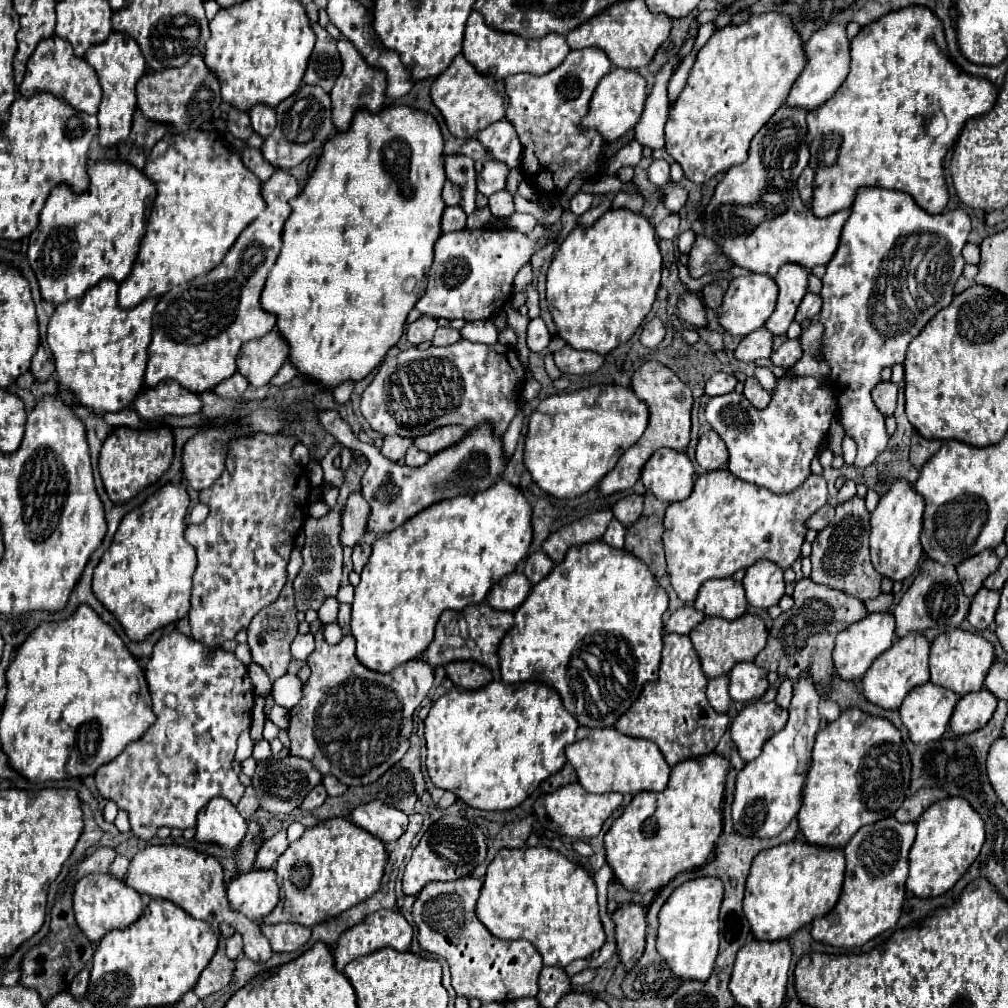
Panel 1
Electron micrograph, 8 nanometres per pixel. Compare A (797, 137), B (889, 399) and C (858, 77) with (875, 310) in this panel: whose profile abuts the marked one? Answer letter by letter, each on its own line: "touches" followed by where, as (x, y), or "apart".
A: touches (839, 237)
B: touches (873, 401)
C: touches (899, 191)

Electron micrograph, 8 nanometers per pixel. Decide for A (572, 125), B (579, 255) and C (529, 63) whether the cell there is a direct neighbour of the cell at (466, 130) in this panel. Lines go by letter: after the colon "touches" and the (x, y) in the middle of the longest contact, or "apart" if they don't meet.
A: touches (507, 99)
B: apart
C: touches (477, 70)

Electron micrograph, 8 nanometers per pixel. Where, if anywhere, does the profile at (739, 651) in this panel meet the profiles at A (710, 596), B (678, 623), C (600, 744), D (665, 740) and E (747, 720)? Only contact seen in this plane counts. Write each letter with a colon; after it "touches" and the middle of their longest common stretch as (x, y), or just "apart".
A: touches (725, 619)
B: touches (696, 625)
C: apart
D: touches (698, 657)
E: apart

